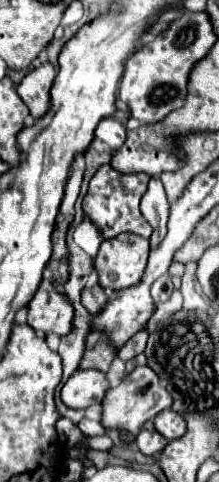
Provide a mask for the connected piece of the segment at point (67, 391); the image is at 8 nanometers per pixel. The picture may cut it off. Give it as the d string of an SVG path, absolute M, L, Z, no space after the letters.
M76 370L62 388L62 402L68 408L82 410L102 402L102 394L108 390L108 380L98 370Z

